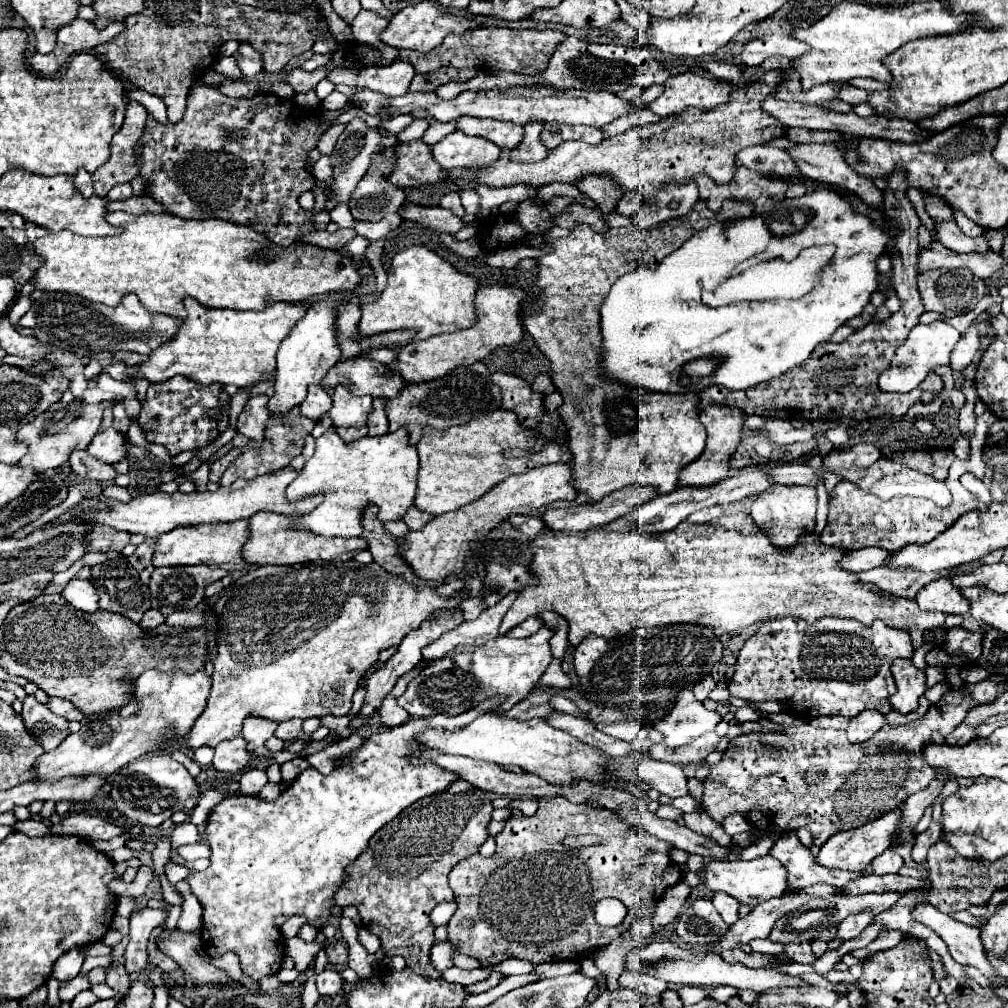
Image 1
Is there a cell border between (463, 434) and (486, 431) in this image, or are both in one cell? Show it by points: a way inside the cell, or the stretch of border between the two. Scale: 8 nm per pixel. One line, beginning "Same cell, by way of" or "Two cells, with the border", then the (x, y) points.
Same cell, by way of (471, 429)

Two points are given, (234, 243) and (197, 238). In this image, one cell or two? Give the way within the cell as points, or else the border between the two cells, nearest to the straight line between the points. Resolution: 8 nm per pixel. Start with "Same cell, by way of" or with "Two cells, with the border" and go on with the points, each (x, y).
Same cell, by way of (216, 239)

